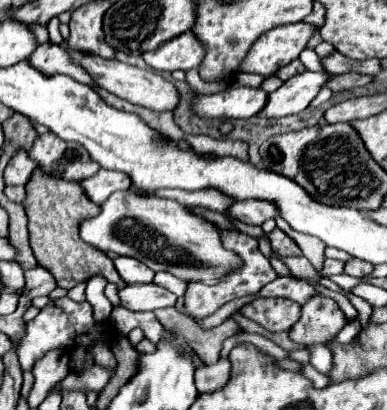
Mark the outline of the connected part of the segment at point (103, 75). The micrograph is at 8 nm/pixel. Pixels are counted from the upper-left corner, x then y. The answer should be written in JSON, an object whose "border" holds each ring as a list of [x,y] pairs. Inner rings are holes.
{"border":[[[64,41],[60,45],[74,63],[78,63],[80,67],[84,67],[88,71],[88,75],[94,79],[94,83],[130,103],[136,103],[136,105],[144,105],[148,109],[154,109],[154,111],[172,111],[176,105],[178,105],[178,91],[176,87],[162,79],[158,73],[154,71],[144,71],[144,69],[138,69],[138,67],[132,67],[128,63],[122,63],[118,59],[102,59],[100,55],[94,55],[94,53],[82,53],[82,51],[72,51],[68,47],[68,43]]]}

